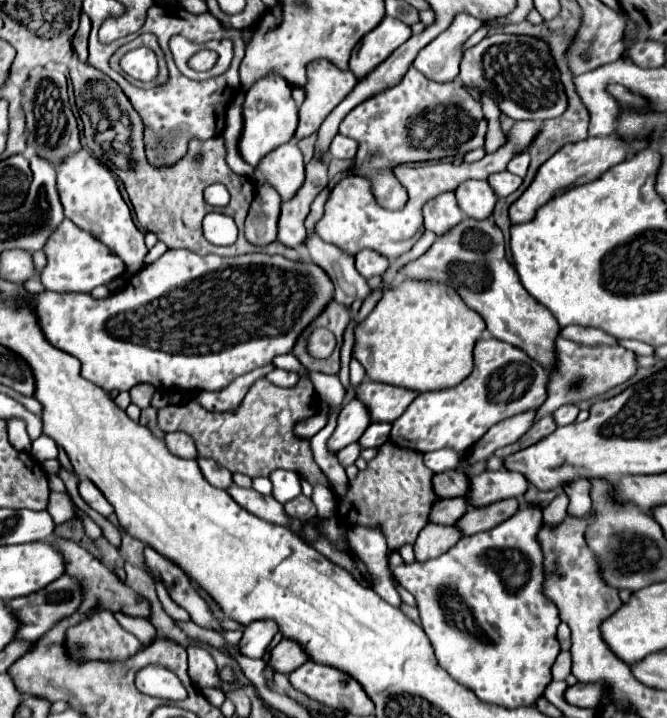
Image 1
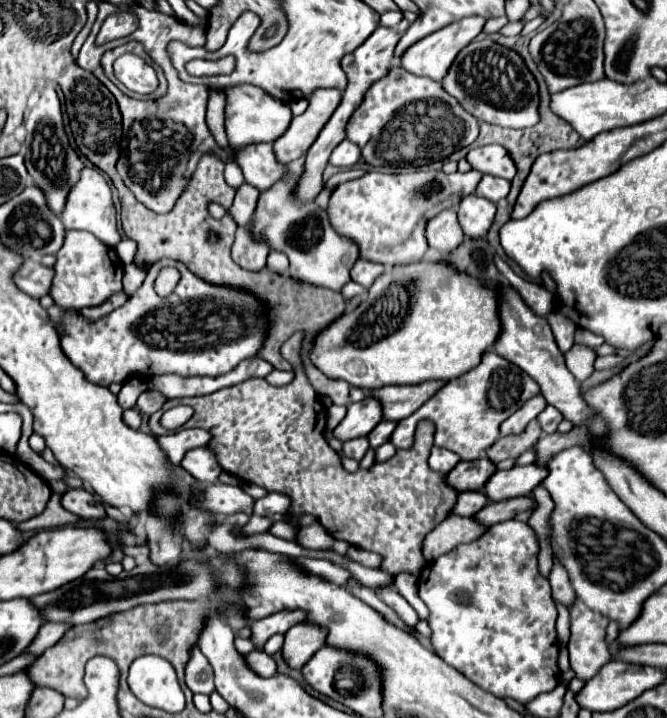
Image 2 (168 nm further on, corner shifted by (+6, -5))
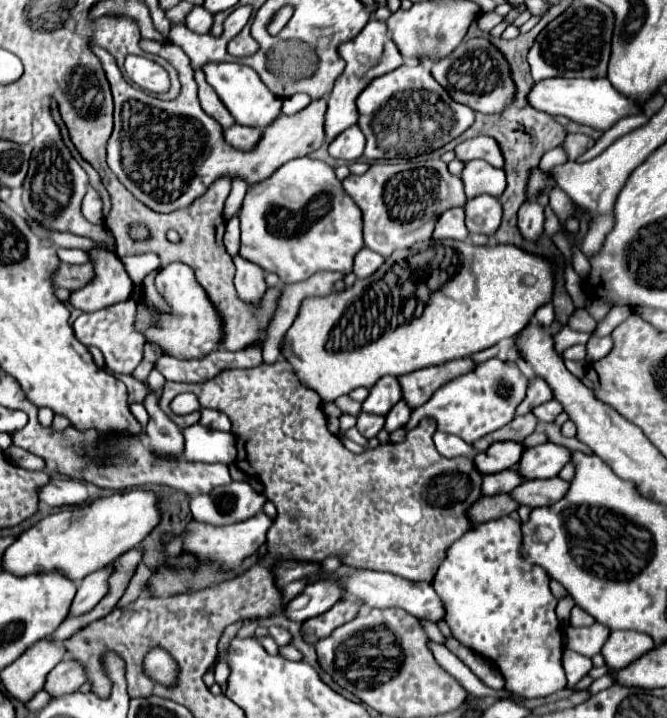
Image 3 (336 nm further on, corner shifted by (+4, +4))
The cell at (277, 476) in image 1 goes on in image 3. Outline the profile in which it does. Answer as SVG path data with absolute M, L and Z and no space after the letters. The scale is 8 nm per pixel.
M232 482L220 486L208 494L196 496L190 502L192 516L196 522L226 526L248 520L262 512L268 498L250 488L248 482Z

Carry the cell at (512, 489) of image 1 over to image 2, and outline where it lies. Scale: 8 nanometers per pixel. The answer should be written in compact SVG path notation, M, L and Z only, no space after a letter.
M516 465L508 471L496 471L486 483L484 491L490 501L532 495L532 491L542 483L542 479L546 479L546 473L548 473L548 467Z

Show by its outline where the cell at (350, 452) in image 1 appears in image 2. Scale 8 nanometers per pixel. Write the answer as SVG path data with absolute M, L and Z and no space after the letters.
M358 437L358 439L350 439L350 441L344 441L344 449L342 449L342 455L348 455L348 457L354 457L356 461L360 461L364 457L364 453L368 451L368 437Z

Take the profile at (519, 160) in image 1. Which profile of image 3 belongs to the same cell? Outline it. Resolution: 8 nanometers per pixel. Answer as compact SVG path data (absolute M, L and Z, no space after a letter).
M478 136L478 138L466 140L466 142L458 144L454 148L454 152L456 152L456 158L462 162L482 158L492 166L498 166L498 168L504 166L504 156L498 148L498 142L494 142L494 138L488 138L488 136Z

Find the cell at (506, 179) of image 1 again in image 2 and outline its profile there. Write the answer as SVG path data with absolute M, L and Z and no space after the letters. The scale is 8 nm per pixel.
M484 175L474 193L478 197L490 199L492 203L498 203L500 199L504 199L508 195L508 191L510 191L510 181L494 177L494 175Z

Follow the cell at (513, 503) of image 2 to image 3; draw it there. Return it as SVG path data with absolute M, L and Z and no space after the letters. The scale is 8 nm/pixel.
M556 478L550 480L524 480L520 486L516 486L510 492L510 498L514 502L518 502L520 506L530 506L530 508L538 508L538 506L550 506L554 502L558 502L568 490L568 482Z

